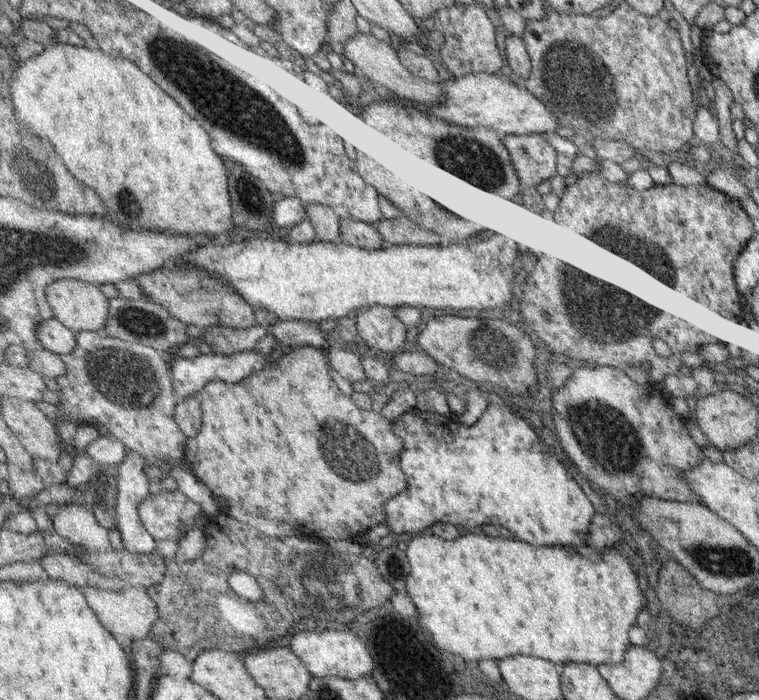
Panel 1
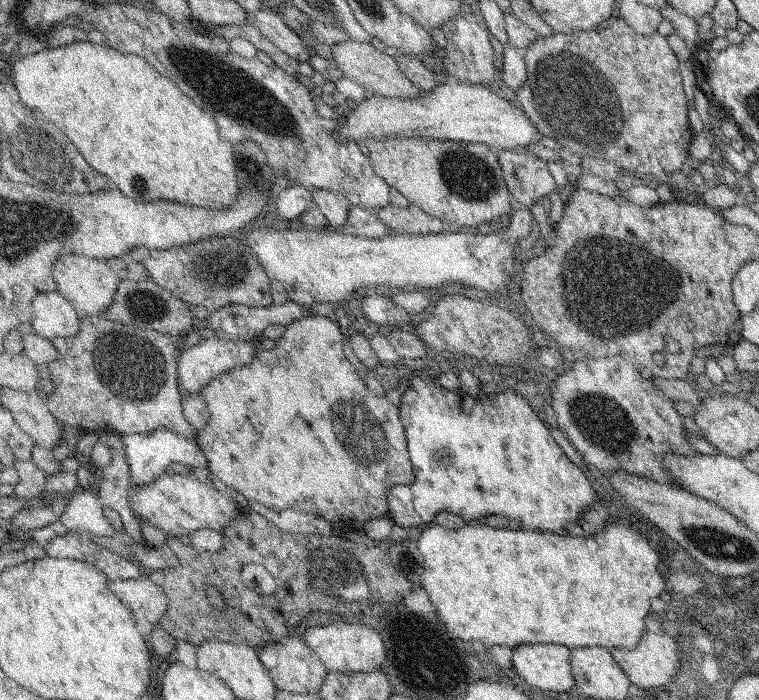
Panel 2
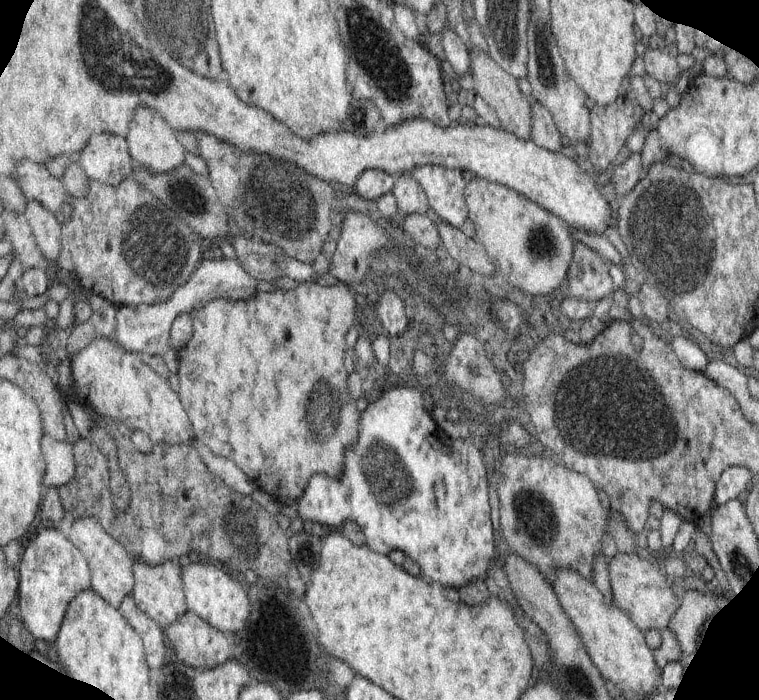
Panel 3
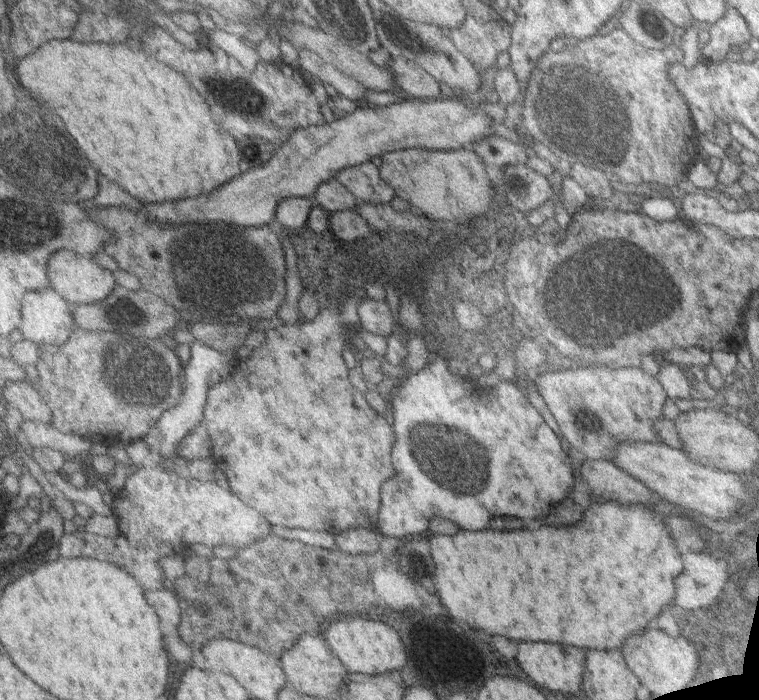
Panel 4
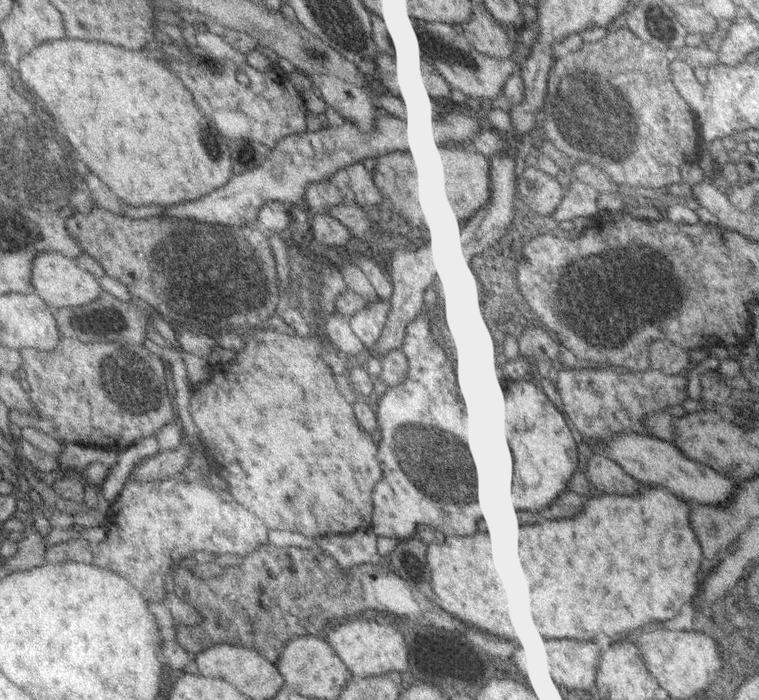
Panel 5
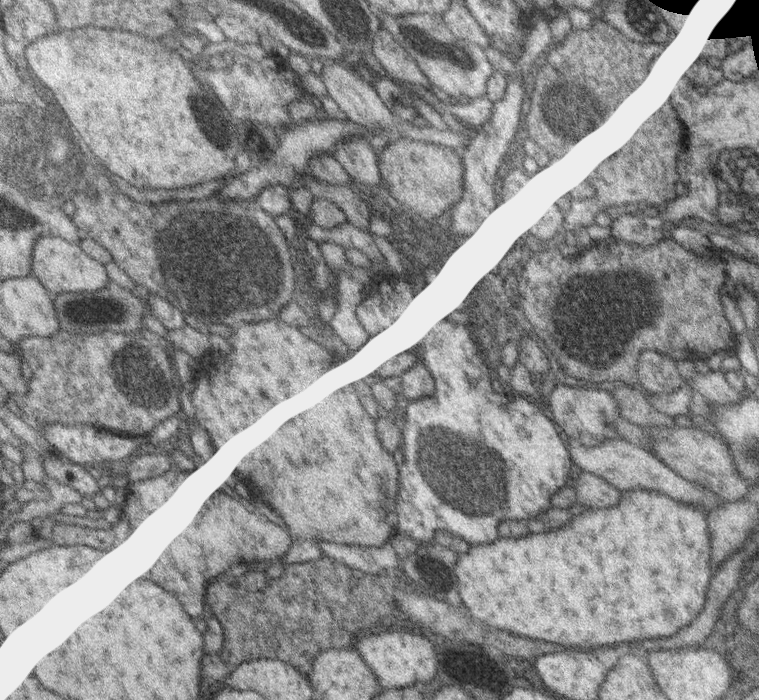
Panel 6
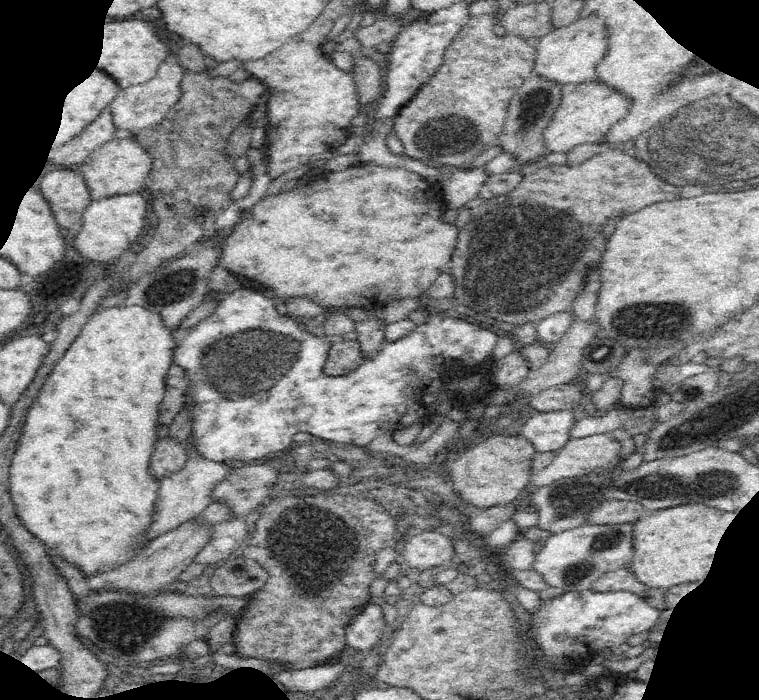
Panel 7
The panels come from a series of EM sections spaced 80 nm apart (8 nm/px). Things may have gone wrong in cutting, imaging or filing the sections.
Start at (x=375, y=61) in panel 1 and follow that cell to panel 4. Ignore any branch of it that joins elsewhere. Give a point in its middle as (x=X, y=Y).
(x=349, y=60)

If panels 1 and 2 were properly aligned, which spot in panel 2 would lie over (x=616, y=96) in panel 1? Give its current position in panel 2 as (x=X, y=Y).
(x=610, y=107)

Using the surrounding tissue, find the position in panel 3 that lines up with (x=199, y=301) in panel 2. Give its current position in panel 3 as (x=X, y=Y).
(x=246, y=219)

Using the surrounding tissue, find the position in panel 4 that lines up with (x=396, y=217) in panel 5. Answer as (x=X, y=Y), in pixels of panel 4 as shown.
(x=409, y=214)

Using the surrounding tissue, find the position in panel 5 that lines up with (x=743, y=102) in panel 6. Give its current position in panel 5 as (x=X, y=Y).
(x=744, y=91)

